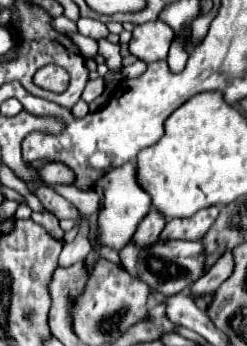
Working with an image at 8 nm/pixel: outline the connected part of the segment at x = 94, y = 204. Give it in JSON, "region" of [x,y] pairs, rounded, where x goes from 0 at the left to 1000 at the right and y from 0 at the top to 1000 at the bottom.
{"region":[[[211,535],[251,569],[267,569],[283,587],[300,587],[316,598],[316,610],[348,627],[372,621],[372,633],[397,616],[405,598],[405,575],[372,546],[316,546],[316,540],[251,540],[251,535]]]}

